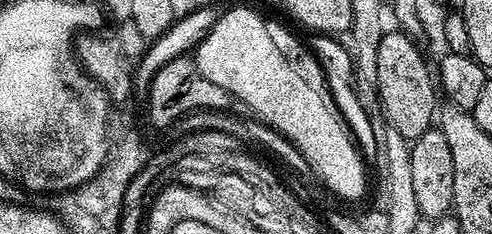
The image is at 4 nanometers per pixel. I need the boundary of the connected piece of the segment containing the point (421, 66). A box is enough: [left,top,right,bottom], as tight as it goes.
[377,31,437,143]

